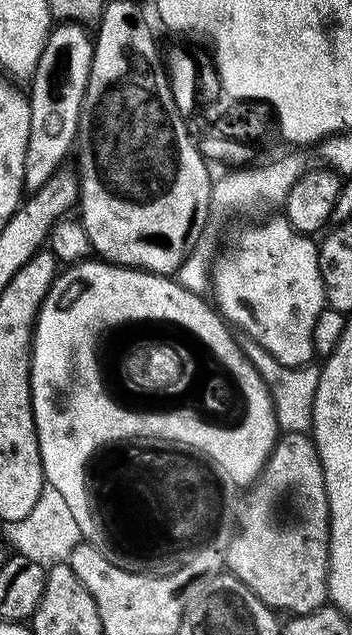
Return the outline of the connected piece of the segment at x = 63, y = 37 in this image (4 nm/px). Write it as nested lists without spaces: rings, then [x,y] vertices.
[[[59,22],[52,27],[47,36],[45,50],[41,50],[41,58],[35,67],[35,75],[30,77],[29,99],[29,146],[25,146],[25,178],[23,187],[28,193],[41,190],[49,178],[64,167],[63,159],[72,155],[75,146],[75,135],[79,133],[79,115],[85,98],[85,86],[89,82],[89,70],[93,66],[93,50],[95,41],[92,33],[82,24]]]

